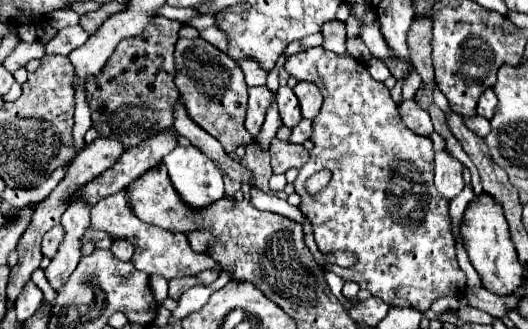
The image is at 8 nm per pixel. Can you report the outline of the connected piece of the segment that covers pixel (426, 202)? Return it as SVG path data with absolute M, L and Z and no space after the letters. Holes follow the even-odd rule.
M312 47L312 49L306 49L298 55L292 55L286 59L284 63L284 69L296 77L298 81L310 81L314 85L320 87L322 95L324 95L324 107L320 109L320 113L316 115L314 119L314 129L312 129L312 141L314 141L314 147L310 149L310 159L308 163L300 169L296 181L294 181L294 187L296 187L296 193L302 197L302 203L300 203L300 209L302 213L312 221L312 227L314 227L314 239L316 239L316 245L322 253L334 253L338 249L342 251L352 251L356 253L358 257L358 263L352 265L350 269L342 269L338 265L328 265L326 269L336 273L338 277L342 277L344 281L354 281L360 285L360 289L368 289L374 297L382 299L386 305L392 305L394 299L402 297L406 301L410 301L412 305L416 305L416 309L424 309L428 311L432 301L438 299L438 297L444 297L444 295L462 295L466 291L466 275L464 271L460 269L458 265L458 259L456 259L456 239L452 237L452 231L450 231L450 217L448 217L448 201L444 201L444 197L440 197L440 193L436 193L436 187L432 185L432 173L434 173L434 149L432 149L432 141L428 137L420 137L416 133L412 133L402 121L400 121L400 115L398 115L398 105L394 103L394 99L390 97L390 91L384 83L380 81L374 81L372 75L368 73L368 67L366 63L358 61L356 57L352 57L350 53L344 53L344 55L338 55L334 51L328 51L324 47ZM320 169L328 169L332 173L332 179L328 183L328 187L316 195L308 195L306 189L304 189L304 181L320 171Z

